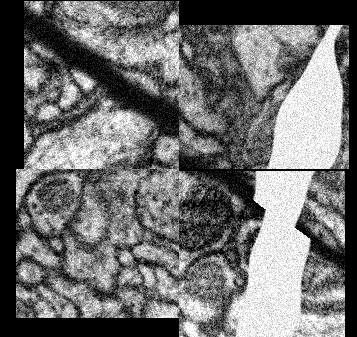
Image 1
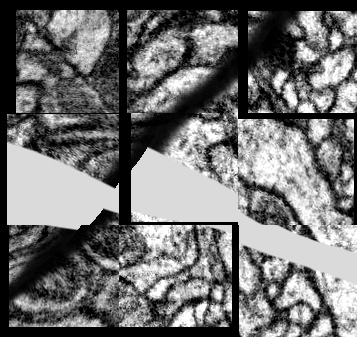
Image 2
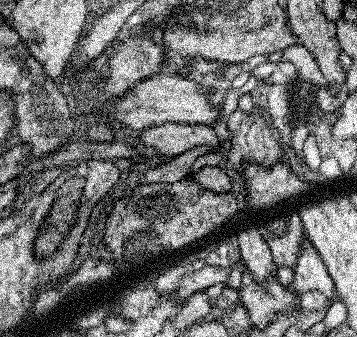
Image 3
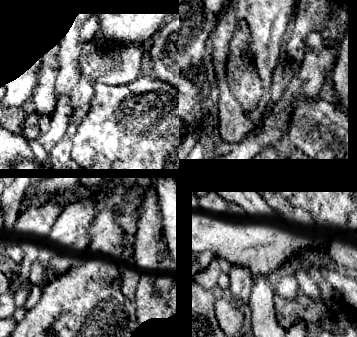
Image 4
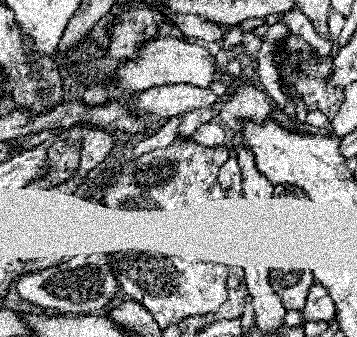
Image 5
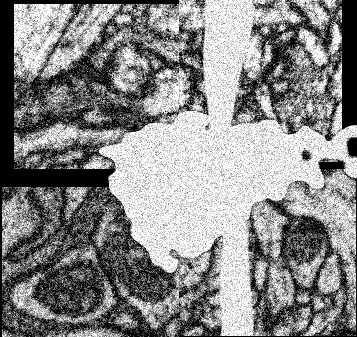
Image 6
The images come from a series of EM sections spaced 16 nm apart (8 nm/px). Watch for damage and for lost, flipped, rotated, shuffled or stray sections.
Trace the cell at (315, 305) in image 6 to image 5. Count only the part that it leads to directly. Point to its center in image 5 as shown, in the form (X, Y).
(311, 330)

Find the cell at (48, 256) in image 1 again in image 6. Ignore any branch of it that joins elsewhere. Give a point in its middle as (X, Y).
(330, 280)

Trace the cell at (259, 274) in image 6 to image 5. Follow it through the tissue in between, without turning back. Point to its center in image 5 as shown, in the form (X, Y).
(248, 315)

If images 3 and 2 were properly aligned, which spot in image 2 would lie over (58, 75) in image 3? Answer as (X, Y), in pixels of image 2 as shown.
(89, 75)

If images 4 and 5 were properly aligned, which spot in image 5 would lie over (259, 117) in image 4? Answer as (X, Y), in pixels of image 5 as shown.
(73, 130)

